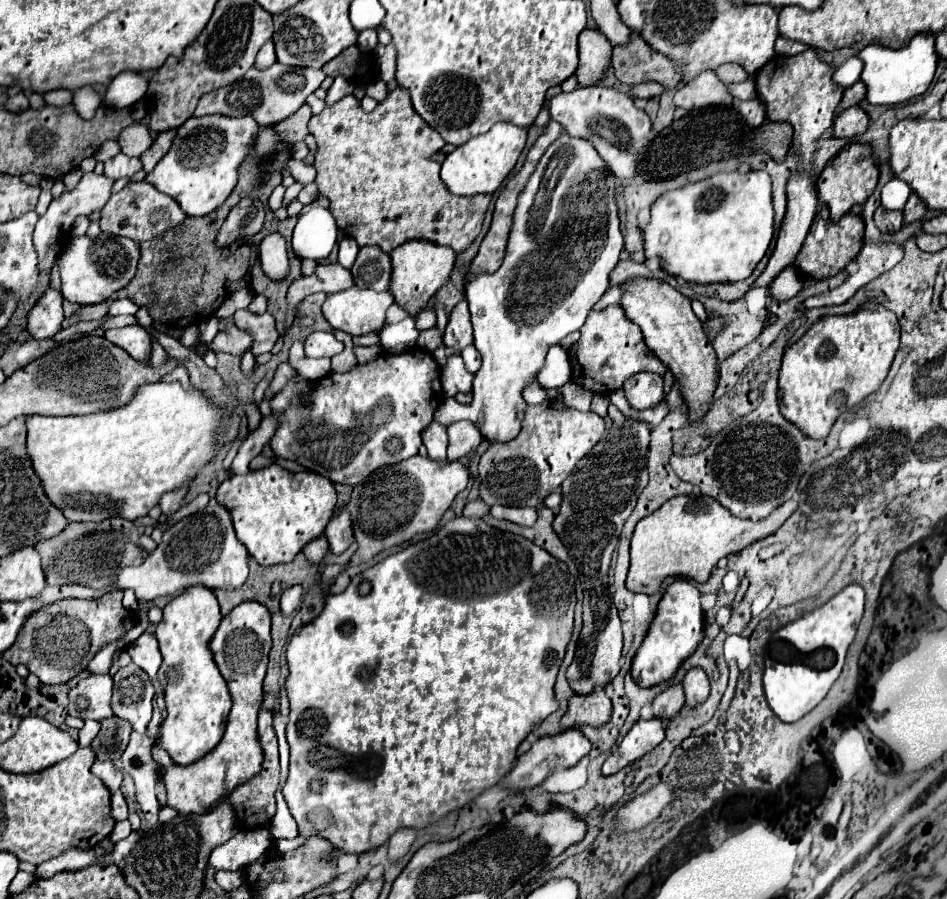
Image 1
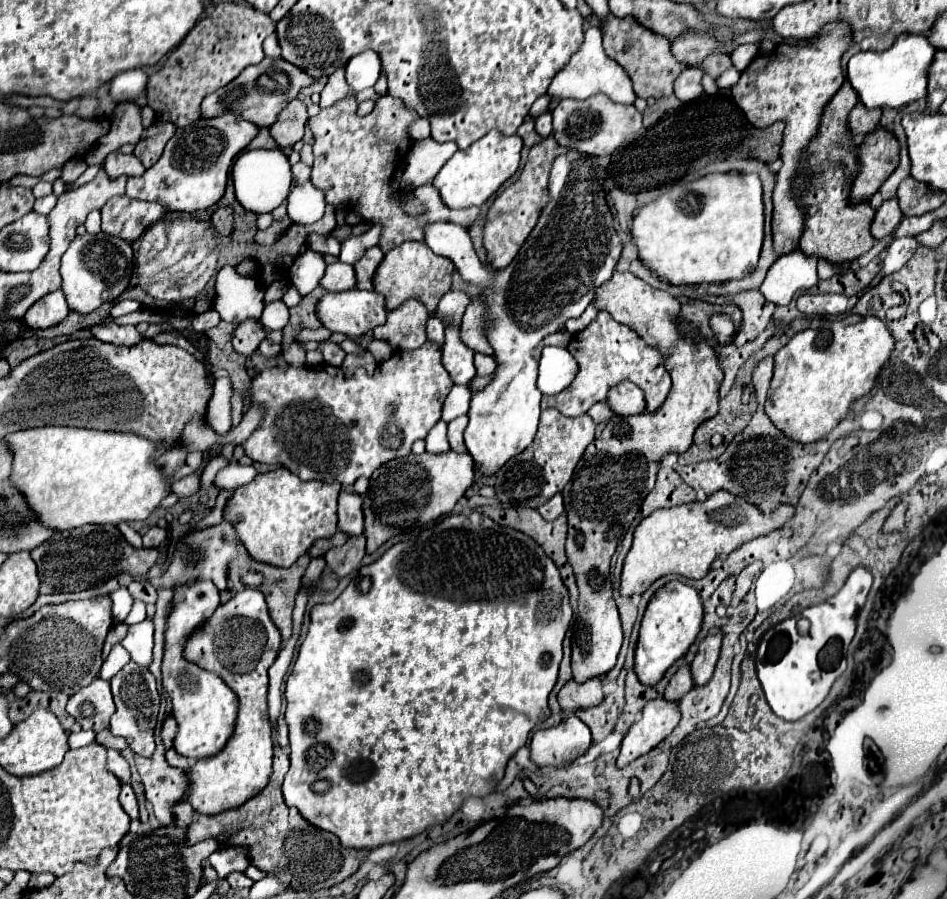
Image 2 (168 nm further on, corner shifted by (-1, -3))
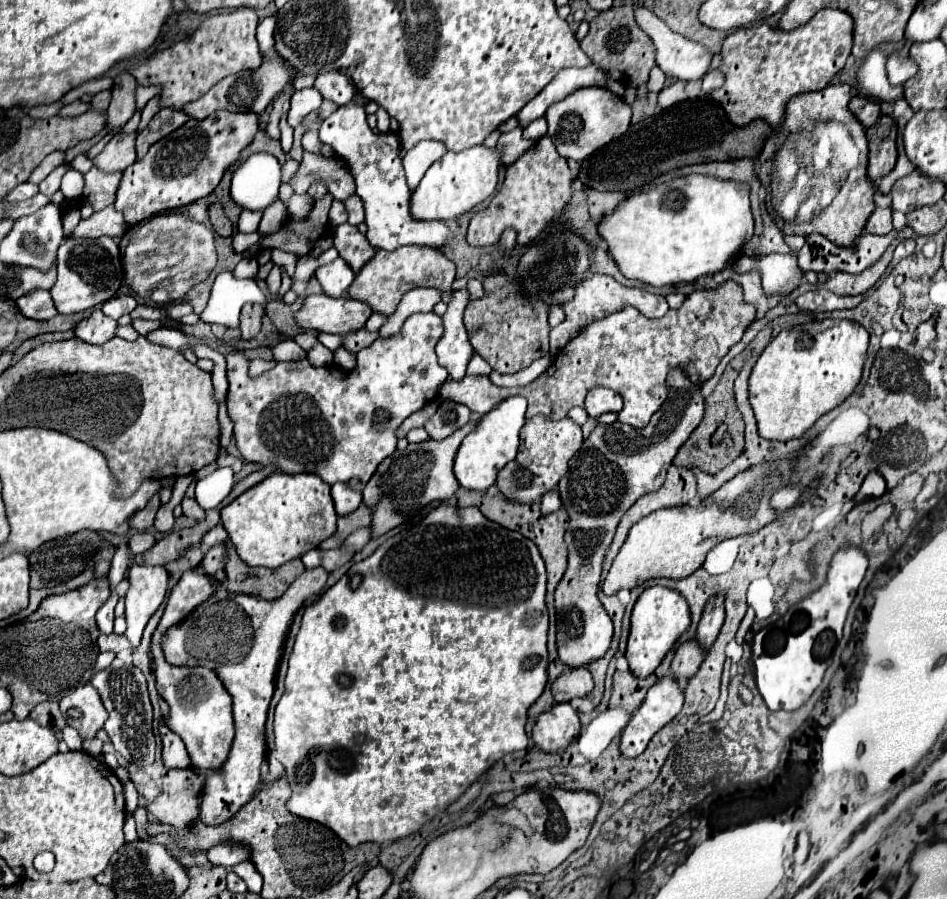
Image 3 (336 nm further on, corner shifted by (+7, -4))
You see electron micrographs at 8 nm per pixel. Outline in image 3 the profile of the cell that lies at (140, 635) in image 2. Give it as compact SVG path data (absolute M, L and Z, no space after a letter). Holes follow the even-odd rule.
M130 566L128 572L130 588L126 592L126 638L132 650L142 638L142 630L150 616L160 608L168 590L168 572L162 566Z

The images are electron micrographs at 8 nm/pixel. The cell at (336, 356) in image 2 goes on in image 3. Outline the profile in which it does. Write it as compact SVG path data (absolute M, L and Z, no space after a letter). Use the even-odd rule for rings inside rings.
M318 334L318 340L320 340L328 350L332 350L332 352L342 346L342 336L338 336L338 334Z

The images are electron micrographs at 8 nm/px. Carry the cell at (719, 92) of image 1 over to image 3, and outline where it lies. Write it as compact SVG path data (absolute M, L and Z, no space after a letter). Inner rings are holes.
M654 66L654 68L650 70L650 78L648 78L648 82L646 82L648 92L660 92L666 84L668 84L668 80L666 80L664 72L660 70L660 66Z

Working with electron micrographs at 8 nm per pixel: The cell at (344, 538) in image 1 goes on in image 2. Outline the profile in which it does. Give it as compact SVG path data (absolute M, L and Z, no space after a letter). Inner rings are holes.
M340 493L338 503L338 529L348 537L362 535L362 497L358 493Z

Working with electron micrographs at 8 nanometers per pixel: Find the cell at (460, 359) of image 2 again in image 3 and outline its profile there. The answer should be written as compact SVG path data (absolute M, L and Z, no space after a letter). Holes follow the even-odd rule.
M468 288L454 290L448 302L448 310L442 316L446 332L444 332L444 338L436 346L438 362L448 370L452 380L464 378L466 364L474 352L468 342L468 334L462 322L466 304L468 304Z

